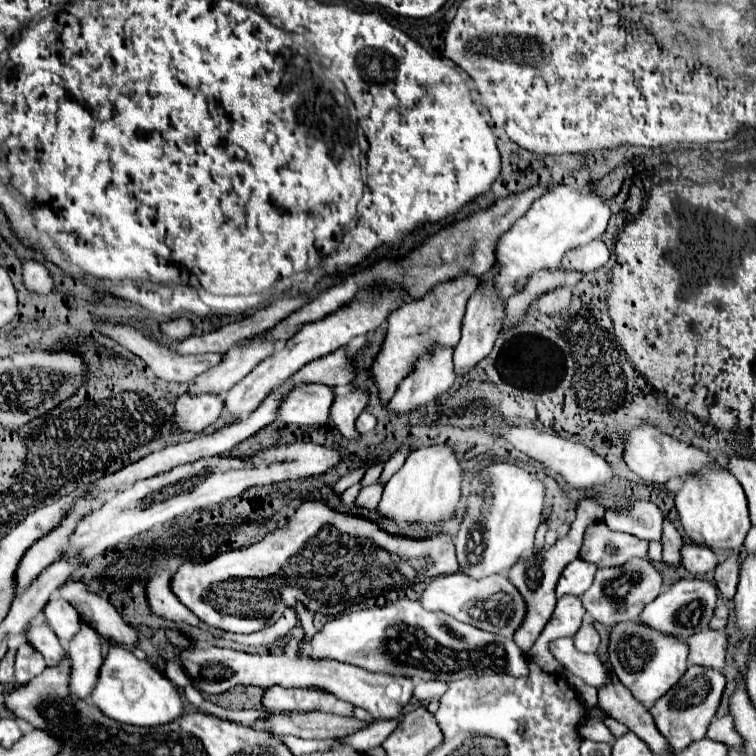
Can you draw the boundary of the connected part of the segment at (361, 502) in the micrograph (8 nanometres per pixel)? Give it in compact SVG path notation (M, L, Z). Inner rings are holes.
M380 480L372 482L370 486L362 488L362 492L360 492L360 496L358 496L356 504L358 504L360 508L368 508L368 510L376 508L376 506L378 506L378 502L380 502L382 490L384 490L384 486L382 486L382 482L380 482Z

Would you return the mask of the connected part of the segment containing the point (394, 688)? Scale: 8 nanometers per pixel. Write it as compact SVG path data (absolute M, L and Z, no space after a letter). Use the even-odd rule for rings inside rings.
M182 648L178 654L180 664L192 680L192 686L204 694L222 694L238 684L242 686L260 686L270 688L282 684L284 688L322 688L324 692L334 694L340 700L350 702L368 710L376 720L398 718L402 708L412 698L414 680L404 676L390 676L384 672L366 672L354 664L342 664L336 660L304 660L304 656L286 656L286 654L248 654L232 648Z

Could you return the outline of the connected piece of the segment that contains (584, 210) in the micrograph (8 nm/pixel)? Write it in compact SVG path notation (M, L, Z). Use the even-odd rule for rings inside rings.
M556 186L544 194L538 202L526 212L498 242L496 262L502 266L496 276L496 286L502 290L512 288L516 282L526 280L534 272L548 268L554 270L560 266L564 254L572 248L588 244L590 240L604 234L610 220L608 202L596 192L580 192L576 186Z

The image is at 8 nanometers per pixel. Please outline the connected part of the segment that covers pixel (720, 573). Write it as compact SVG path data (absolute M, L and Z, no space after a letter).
M728 556L726 560L722 560L718 564L718 568L714 570L714 580L718 590L722 592L722 596L732 598L738 586L738 572L740 572L740 564L736 556Z

